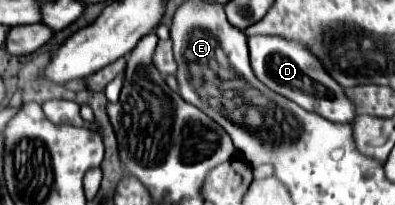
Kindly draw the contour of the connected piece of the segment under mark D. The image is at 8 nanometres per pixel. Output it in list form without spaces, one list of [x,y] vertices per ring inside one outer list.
[[[252,36],[248,38],[250,64],[256,78],[272,92],[300,104],[300,108],[308,112],[316,112],[332,122],[352,122],[354,120],[354,104],[344,94],[342,86],[336,84],[328,72],[322,68],[318,58],[314,58],[308,48],[296,42],[288,42],[278,36]]]

